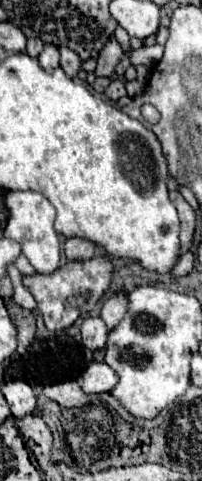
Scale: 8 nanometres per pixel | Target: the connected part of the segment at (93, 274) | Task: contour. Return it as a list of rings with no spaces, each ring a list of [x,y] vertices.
[[[108,257],[86,259],[86,261],[68,261],[50,275],[32,275],[24,277],[26,289],[34,295],[38,311],[50,331],[62,331],[70,327],[80,315],[92,311],[92,299],[102,299],[112,281],[114,265]]]

